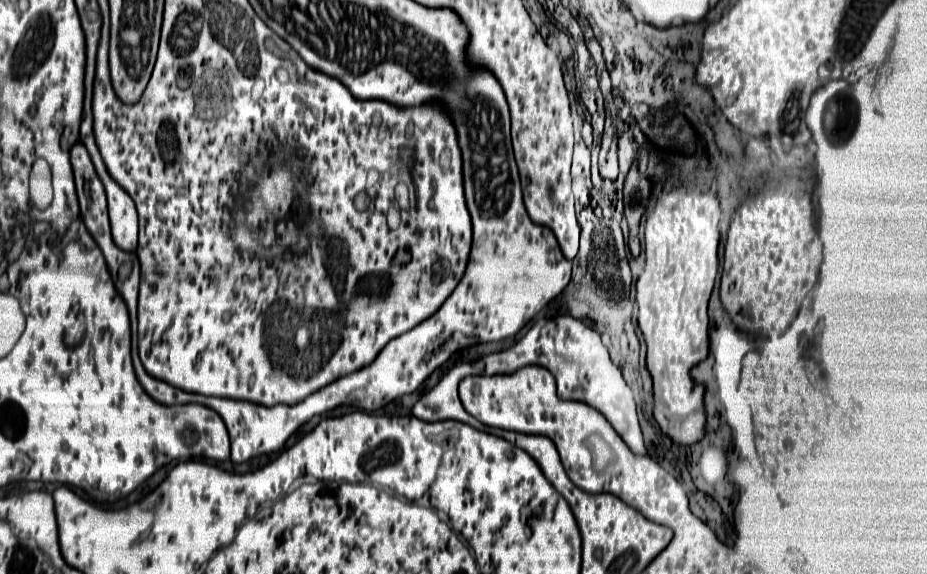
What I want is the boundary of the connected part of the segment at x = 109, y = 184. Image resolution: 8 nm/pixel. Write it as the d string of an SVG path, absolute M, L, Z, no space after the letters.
M97 173L105 185L107 201L109 201L109 219L111 219L111 233L113 241L123 251L137 249L137 231L139 231L139 217L133 205L133 199L109 173Z

